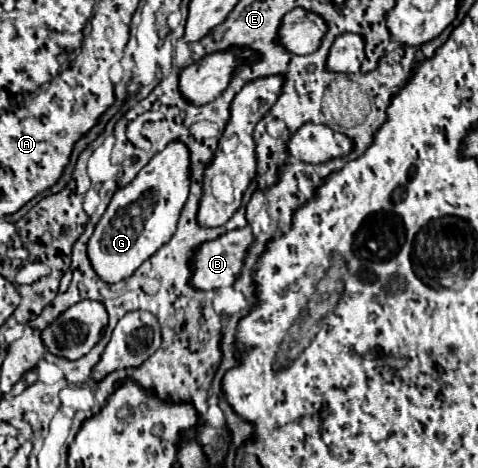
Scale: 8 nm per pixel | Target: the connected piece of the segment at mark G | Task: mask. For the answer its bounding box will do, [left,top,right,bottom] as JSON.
[87,142,191,284]

